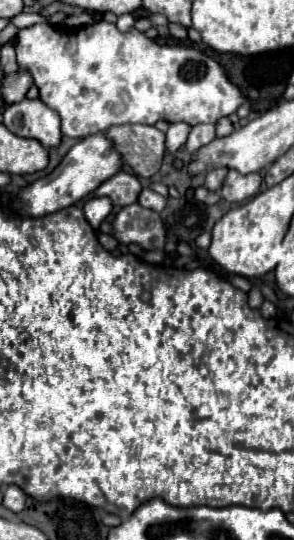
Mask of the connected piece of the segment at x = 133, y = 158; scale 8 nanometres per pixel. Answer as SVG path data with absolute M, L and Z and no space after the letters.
M120 125L106 131L106 135L114 139L124 161L140 177L152 177L160 169L166 149L164 131L150 125Z

